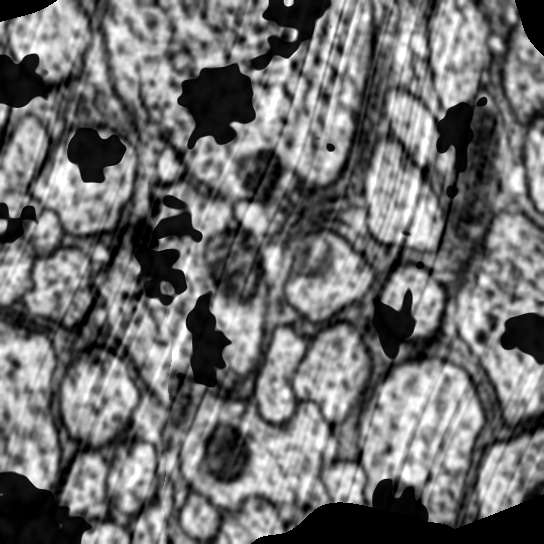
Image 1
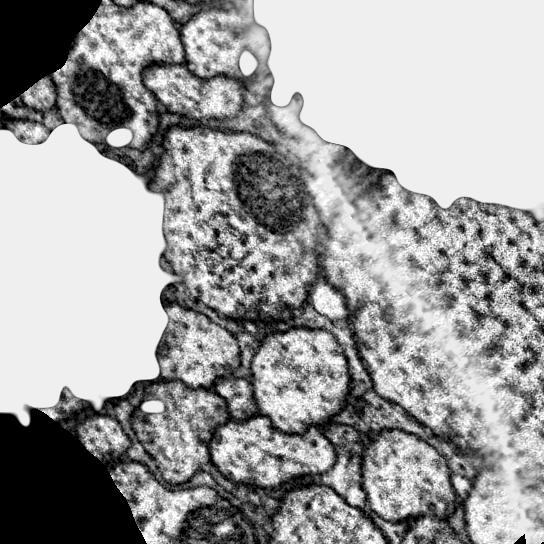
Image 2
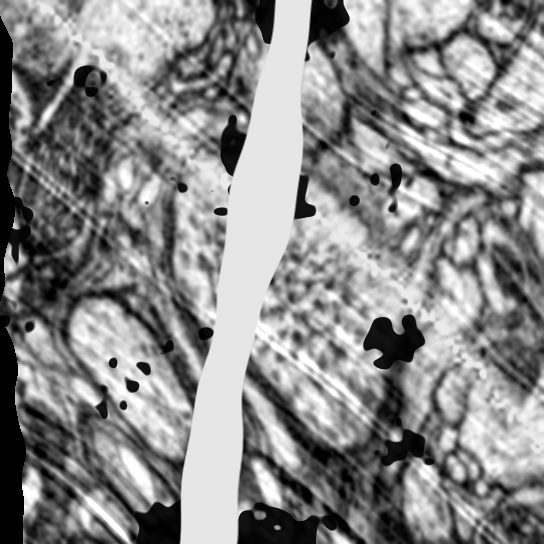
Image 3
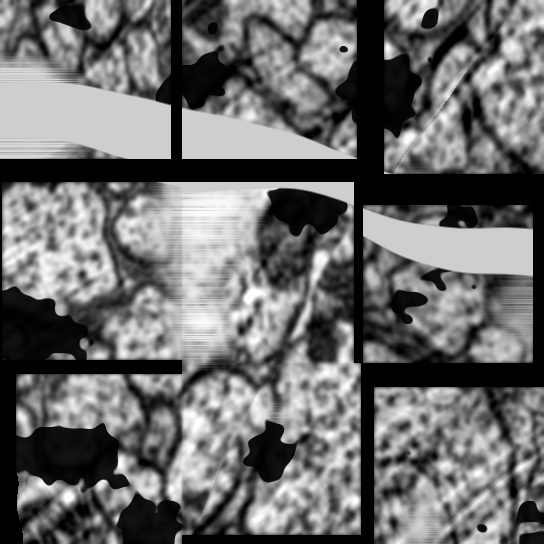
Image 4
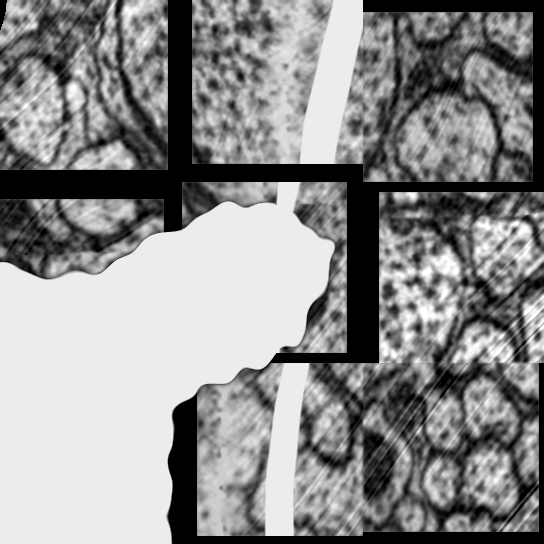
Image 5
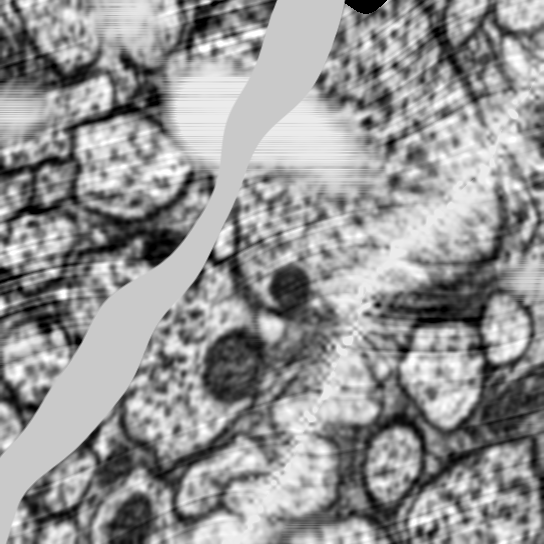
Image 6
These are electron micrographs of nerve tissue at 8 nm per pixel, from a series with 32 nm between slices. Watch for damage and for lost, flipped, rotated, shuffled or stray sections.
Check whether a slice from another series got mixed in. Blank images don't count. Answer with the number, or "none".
3

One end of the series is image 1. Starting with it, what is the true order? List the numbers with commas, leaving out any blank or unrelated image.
1, 6, 5, 4, 2

